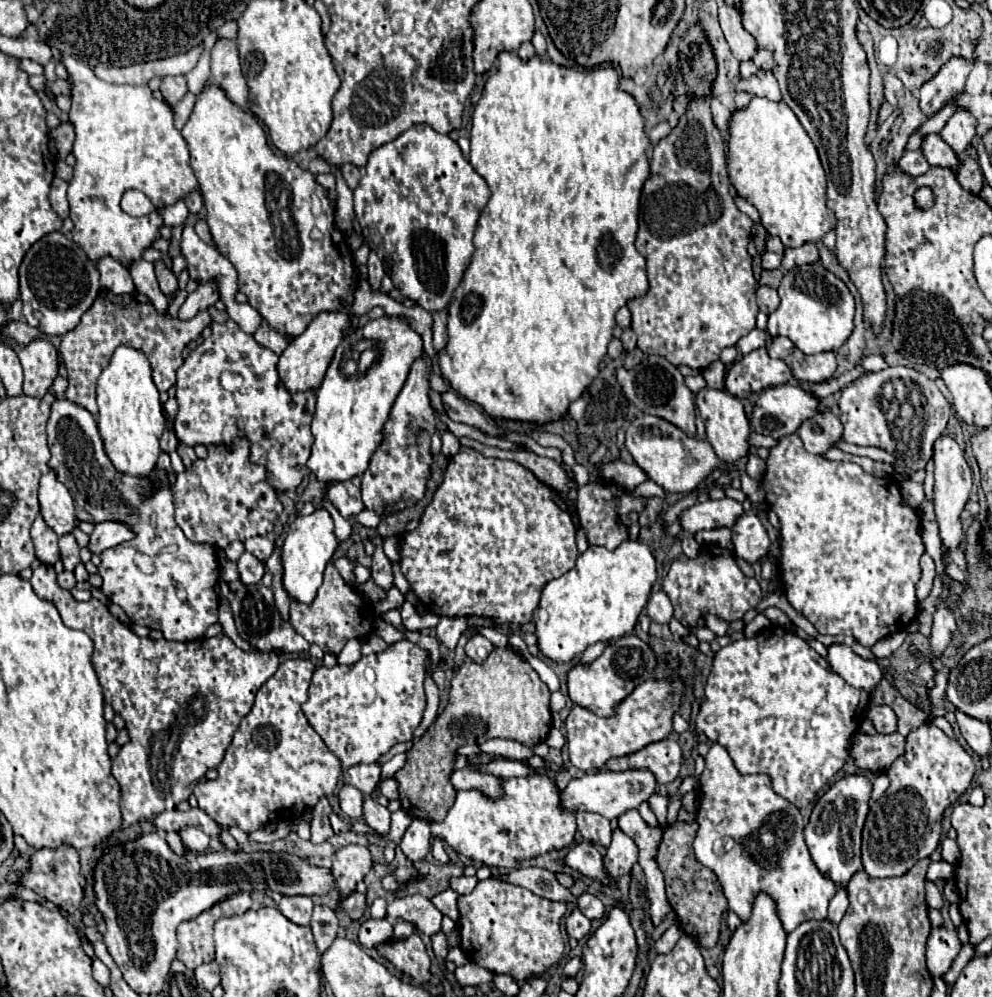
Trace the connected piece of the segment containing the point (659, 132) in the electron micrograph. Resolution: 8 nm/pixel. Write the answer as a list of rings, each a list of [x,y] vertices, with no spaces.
[[[660,123],[655,126],[648,134],[652,147],[655,146],[661,139],[665,138],[673,128],[667,123]]]

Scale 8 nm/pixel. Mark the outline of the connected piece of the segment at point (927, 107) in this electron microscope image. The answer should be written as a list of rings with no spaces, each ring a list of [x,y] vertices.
[[[951,57],[927,83],[923,83],[919,95],[923,113],[931,117],[945,105],[945,95],[949,95],[949,91],[963,91],[973,65],[975,59]]]

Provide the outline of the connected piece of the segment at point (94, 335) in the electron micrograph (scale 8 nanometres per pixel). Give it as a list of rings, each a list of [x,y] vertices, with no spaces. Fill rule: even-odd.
[[[101,289],[101,295],[95,299],[93,307],[81,317],[81,323],[63,335],[61,341],[61,357],[67,367],[67,379],[69,387],[65,391],[65,397],[81,407],[85,407],[91,415],[97,415],[97,403],[95,403],[95,381],[101,375],[101,371],[109,363],[109,355],[113,353],[113,347],[127,345],[133,349],[143,351],[153,367],[153,381],[159,391],[169,391],[175,385],[175,373],[183,365],[181,351],[185,345],[201,335],[201,331],[211,323],[209,311],[199,311],[189,321],[171,319],[169,315],[157,315],[151,303],[141,305],[135,297],[129,295],[113,295],[111,291]]]

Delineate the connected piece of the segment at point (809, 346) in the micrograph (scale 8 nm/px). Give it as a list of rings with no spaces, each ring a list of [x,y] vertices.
[[[821,263],[803,267],[803,271],[787,271],[777,291],[781,305],[773,315],[769,315],[767,331],[771,335],[783,335],[791,339],[791,343],[805,355],[837,351],[851,335],[855,315],[853,295],[849,293],[845,283],[829,273],[825,267],[821,267]]]

